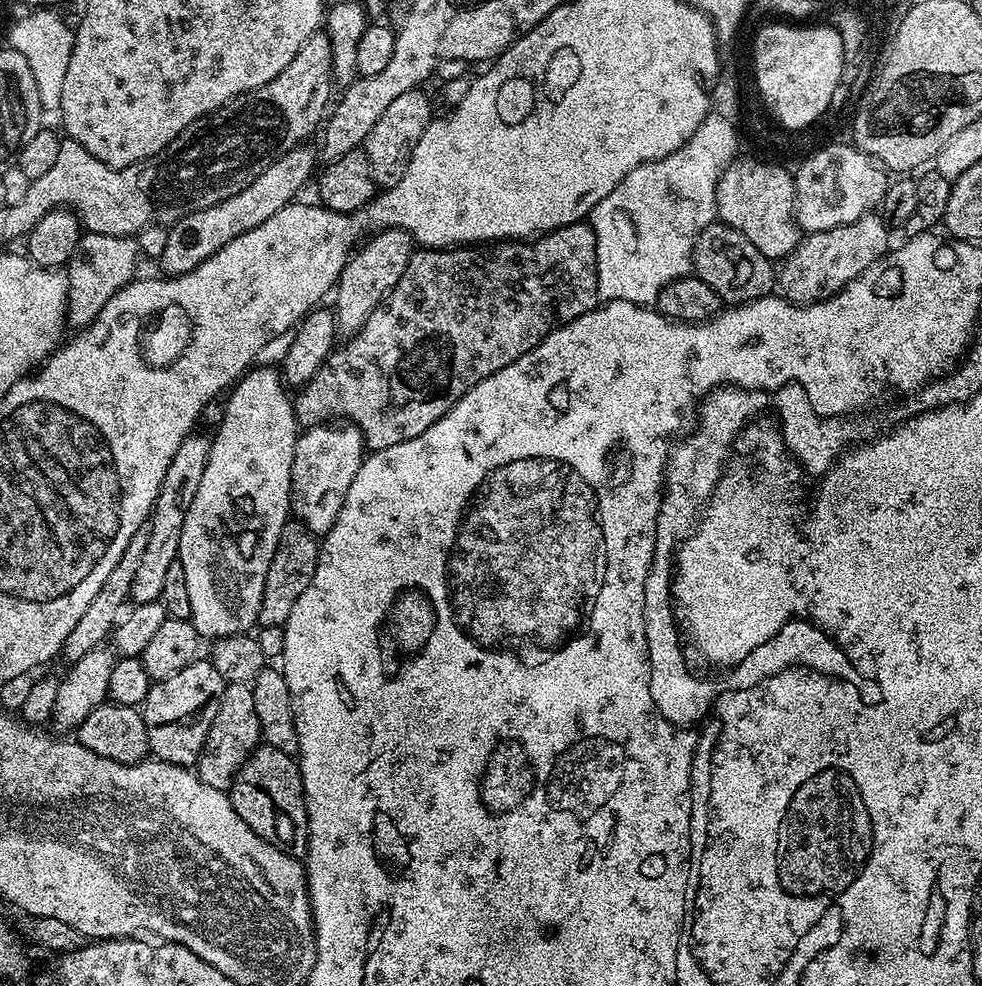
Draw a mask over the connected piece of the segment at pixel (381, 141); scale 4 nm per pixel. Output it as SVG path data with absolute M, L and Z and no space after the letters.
M412 88L399 98L394 98L394 102L390 102L390 106L382 110L382 116L378 118L378 122L374 122L374 128L365 137L362 145L363 152L368 155L372 176L377 185L391 186L400 181L410 162L414 146L418 146L418 138L422 138L426 126L433 118L432 104L420 88Z

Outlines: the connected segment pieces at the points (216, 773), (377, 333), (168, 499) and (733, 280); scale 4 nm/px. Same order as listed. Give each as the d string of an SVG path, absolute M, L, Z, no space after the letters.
M228 684L219 697L219 704L220 709L217 710L216 717L213 718L208 732L206 728L206 739L203 741L203 744L205 743L204 756L202 752L198 760L198 775L202 782L206 782L206 786L224 790L231 785L236 773L240 771L244 759L261 743L262 733L258 722L258 710L254 710L254 694L248 684Z
M591 223L567 224L556 228L552 232L543 233L535 237L534 243L519 240L505 240L503 242L484 242L479 246L457 246L455 248L425 248L413 251L410 262L398 278L392 291L385 296L382 303L370 313L366 322L344 345L333 347L316 378L295 393L294 407L296 409L297 425L305 429L327 425L329 422L347 422L356 425L364 436L365 445L372 452L386 450L390 446L398 446L398 442L418 438L434 422L443 418L478 382L482 382L490 374L510 366L522 354L534 350L540 341L546 339L555 328L570 322L591 308L595 308L600 300L598 290L598 274L596 273L596 235Z
M193 430L182 442L182 446L178 446L178 454L170 458L170 466L166 466L158 498L152 504L152 515L146 524L149 537L142 562L139 563L138 572L134 575L130 595L133 605L161 599L165 575L170 564L177 560L180 554L180 539L182 526L186 522L186 510L190 510L190 502L194 500L194 494L198 492L198 485L202 482L202 470L206 470L211 445L211 439L207 435L204 437L200 430Z
M723 222L710 223L702 234L698 234L692 251L692 267L695 275L720 295L721 301L732 306L767 296L774 288L773 261L764 256L762 250L758 250L758 246L746 238L746 234Z

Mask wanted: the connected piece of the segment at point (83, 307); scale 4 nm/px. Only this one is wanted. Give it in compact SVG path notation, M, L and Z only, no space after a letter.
M97 232L81 235L80 247L66 268L68 278L67 319L71 323L73 320L76 326L91 324L92 319L102 310L102 306L106 306L108 299L119 288L125 288L132 283L137 275L136 256L138 257L137 245L129 237L107 236Z

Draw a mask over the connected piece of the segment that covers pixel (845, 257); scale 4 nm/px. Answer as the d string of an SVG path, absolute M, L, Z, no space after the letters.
M869 214L837 228L807 233L799 246L784 257L784 269L781 272L779 269L778 288L784 299L803 306L826 300L841 292L871 264L881 263L885 259L890 248L887 227L889 228L889 225L883 215Z

